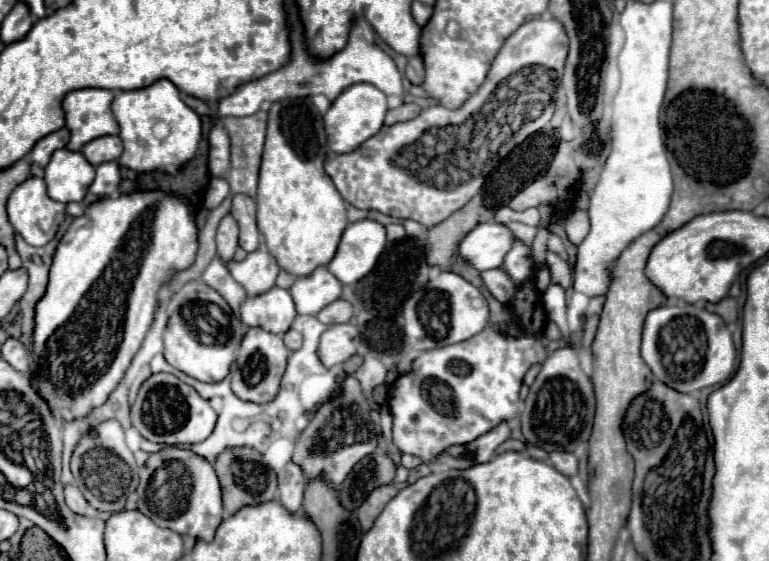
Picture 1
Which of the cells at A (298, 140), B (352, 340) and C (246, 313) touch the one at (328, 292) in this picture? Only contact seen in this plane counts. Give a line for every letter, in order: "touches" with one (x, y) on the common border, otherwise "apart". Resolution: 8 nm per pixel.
A: touches (306, 276)
B: apart
C: touches (294, 304)

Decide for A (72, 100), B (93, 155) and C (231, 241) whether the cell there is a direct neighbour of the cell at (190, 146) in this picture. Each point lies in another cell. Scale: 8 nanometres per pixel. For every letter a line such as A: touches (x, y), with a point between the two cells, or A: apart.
A: touches (113, 113)
B: touches (122, 147)
C: apart

